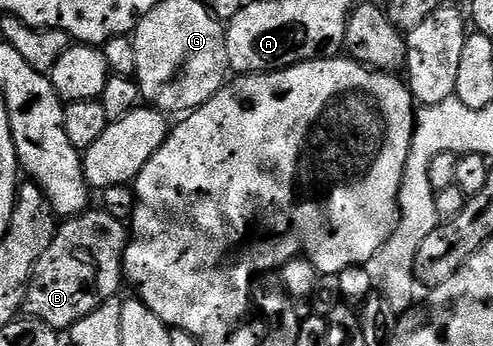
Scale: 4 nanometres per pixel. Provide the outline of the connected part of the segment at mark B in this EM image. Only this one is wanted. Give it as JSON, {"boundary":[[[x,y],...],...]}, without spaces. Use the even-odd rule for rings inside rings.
{"boundary":[[[89,210],[80,216],[65,219],[56,229],[56,237],[46,246],[46,250],[38,258],[38,262],[32,271],[32,278],[28,281],[28,292],[24,295],[23,311],[31,319],[40,320],[53,330],[70,330],[74,322],[86,318],[102,302],[113,299],[116,291],[122,284],[122,261],[124,249],[128,247],[130,239],[129,229],[125,221],[118,218],[110,218],[102,210]]]}

